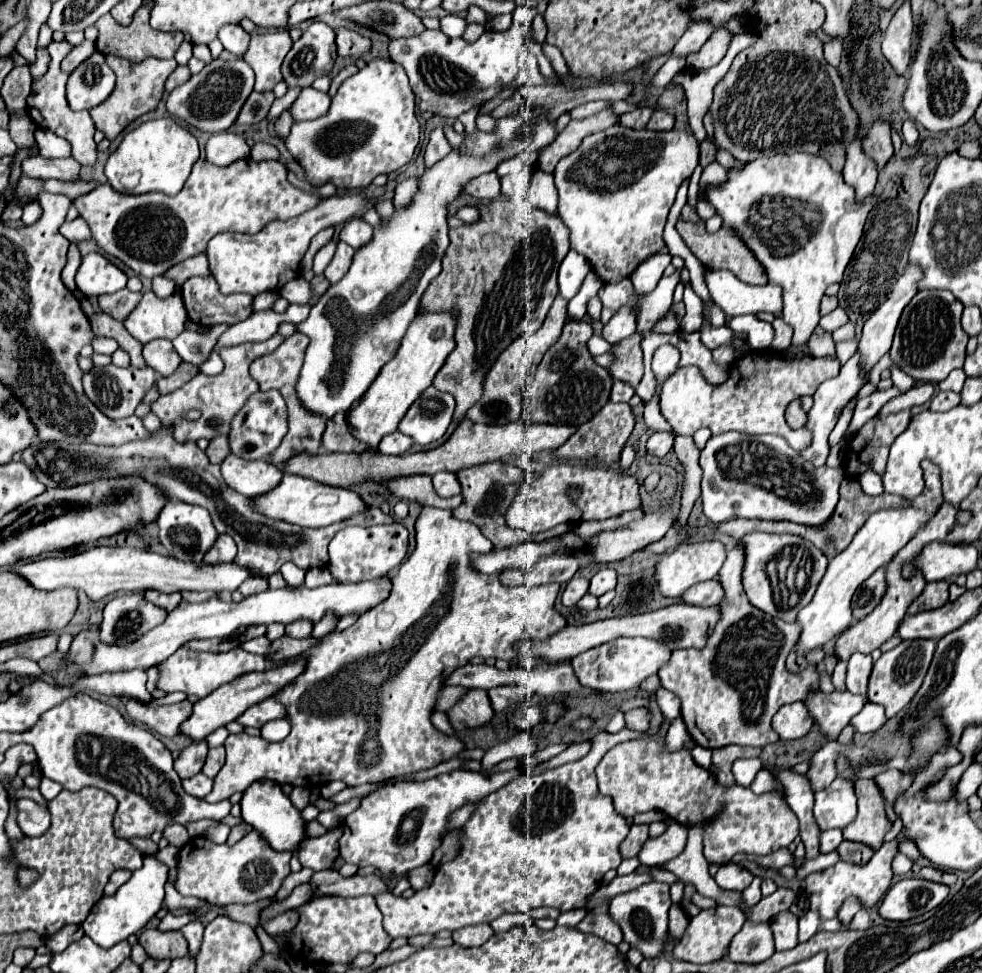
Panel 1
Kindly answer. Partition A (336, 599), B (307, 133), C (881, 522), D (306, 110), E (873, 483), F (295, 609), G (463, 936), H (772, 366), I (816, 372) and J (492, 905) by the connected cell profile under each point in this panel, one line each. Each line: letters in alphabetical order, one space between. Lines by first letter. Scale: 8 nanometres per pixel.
A F
B
C
D
E
G
H I
J

